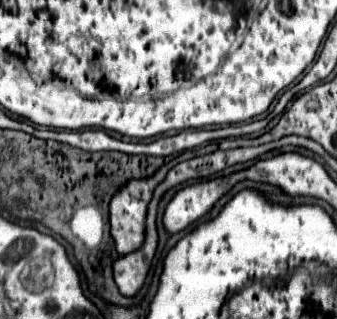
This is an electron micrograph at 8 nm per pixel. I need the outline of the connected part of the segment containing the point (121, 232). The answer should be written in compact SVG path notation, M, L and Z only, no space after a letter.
M156 178L128 182L110 202L110 226L120 256L138 250L146 232L146 206L152 198Z

